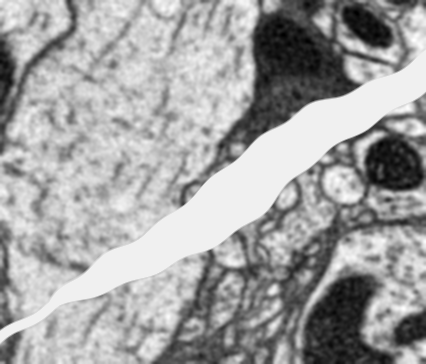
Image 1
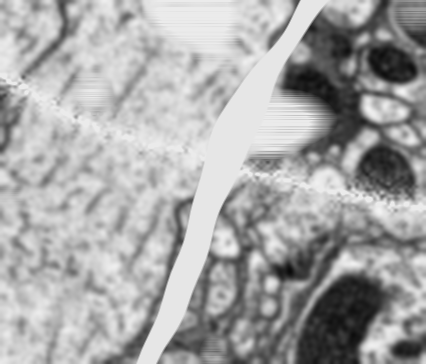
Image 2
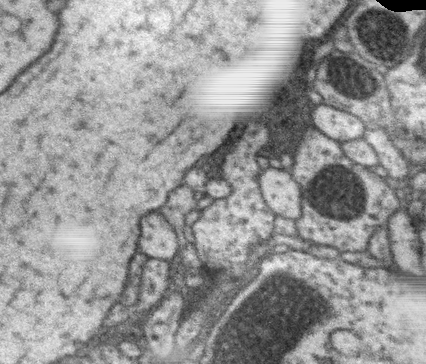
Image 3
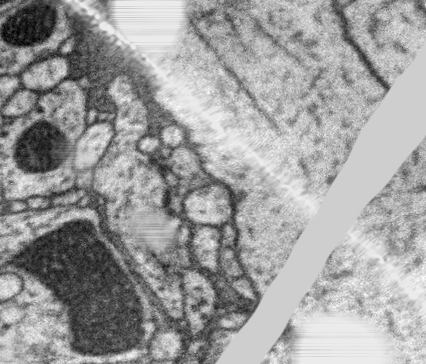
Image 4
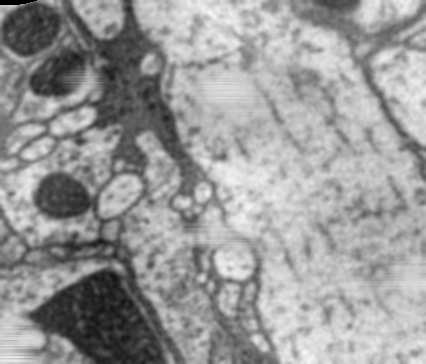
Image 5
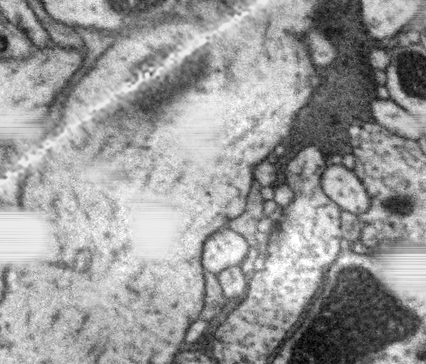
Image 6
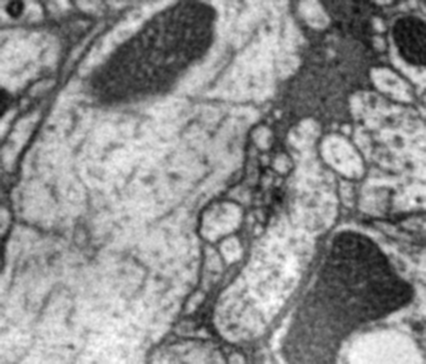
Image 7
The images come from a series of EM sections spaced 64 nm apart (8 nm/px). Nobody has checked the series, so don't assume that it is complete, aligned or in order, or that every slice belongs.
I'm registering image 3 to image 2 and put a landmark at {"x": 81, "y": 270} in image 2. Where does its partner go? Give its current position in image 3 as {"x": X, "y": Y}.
{"x": 40, "y": 269}

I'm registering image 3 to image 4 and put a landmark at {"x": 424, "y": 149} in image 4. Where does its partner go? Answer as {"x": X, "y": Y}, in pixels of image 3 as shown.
{"x": 5, "y": 131}

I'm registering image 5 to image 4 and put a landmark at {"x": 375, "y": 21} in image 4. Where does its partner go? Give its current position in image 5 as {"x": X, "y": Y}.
{"x": 395, "y": 68}

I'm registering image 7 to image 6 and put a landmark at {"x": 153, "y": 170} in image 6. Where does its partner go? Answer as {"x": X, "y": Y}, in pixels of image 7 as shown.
{"x": 150, "y": 138}

